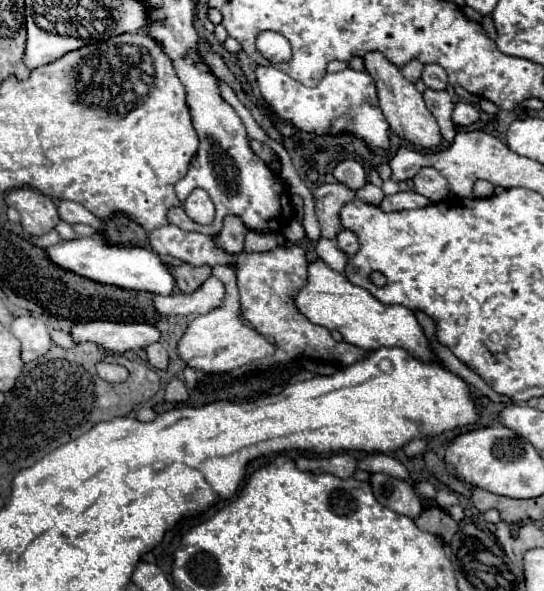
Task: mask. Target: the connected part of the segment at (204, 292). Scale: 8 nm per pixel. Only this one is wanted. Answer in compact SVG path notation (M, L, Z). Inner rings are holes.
M211 276L193 294L169 294L169 296L157 294L153 298L153 308L157 310L157 314L199 316L199 314L207 314L213 308L221 306L223 296L225 296L225 288L223 288L221 280Z

